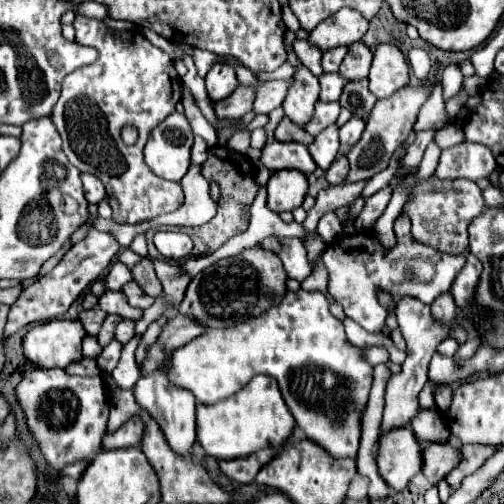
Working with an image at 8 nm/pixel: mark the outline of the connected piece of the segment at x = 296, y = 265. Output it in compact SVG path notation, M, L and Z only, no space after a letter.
M268 236L264 238L258 248L274 252L288 274L288 278L294 278L302 282L304 278L310 276L310 264L306 258L306 248L300 238L278 238L278 236Z

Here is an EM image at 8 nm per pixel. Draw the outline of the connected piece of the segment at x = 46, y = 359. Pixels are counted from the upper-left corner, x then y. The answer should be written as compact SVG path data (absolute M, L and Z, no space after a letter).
M78 318L50 320L40 326L34 326L24 336L24 354L32 364L40 368L66 368L68 364L82 358L84 336L86 330Z

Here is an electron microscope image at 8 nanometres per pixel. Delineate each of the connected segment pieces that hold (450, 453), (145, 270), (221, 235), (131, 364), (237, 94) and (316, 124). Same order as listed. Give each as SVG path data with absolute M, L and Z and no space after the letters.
M432 442L422 448L422 474L438 484L446 474L450 474L460 462L460 448L452 444Z
M142 258L134 268L132 268L132 274L134 274L134 280L144 288L144 292L152 298L160 296L162 294L162 284L156 276L156 270L154 270L154 264L150 258Z
M216 146L216 148L208 150L208 160L202 164L202 174L206 180L216 180L220 184L222 196L220 196L218 212L210 222L206 222L204 226L196 226L196 228L178 228L184 234L188 234L194 242L194 250L192 250L190 258L212 254L226 240L244 232L248 224L242 218L242 210L244 210L244 206L252 204L252 200L258 192L258 184L254 180L254 164L246 156L242 156L230 148L224 148L224 146Z
M136 335L130 342L123 345L120 362L112 371L112 376L121 389L133 389L141 376L135 362L135 350L140 340L141 335Z
M238 84L232 96L224 98L222 102L214 102L214 112L218 114L218 118L228 118L228 120L242 118L246 112L252 110L254 98L256 98L256 90L252 86Z
M316 102L316 108L314 108L314 118L312 122L304 128L308 134L316 136L320 134L326 126L334 124L336 118L340 116L340 104L338 102L332 102L332 104L326 104L326 102Z

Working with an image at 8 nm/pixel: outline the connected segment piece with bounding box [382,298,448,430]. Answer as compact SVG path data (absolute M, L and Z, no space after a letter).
M404 298L398 302L396 306L396 318L398 318L398 328L408 344L408 356L406 362L402 364L402 372L396 376L390 376L386 382L386 406L384 406L384 420L382 420L382 428L390 430L390 428L398 428L398 426L406 426L416 412L420 410L418 406L418 392L422 390L422 386L428 382L428 364L436 352L436 346L448 338L444 334L444 330L440 330L440 326L436 326L436 322L432 322L430 316L430 306L416 300L416 298Z

